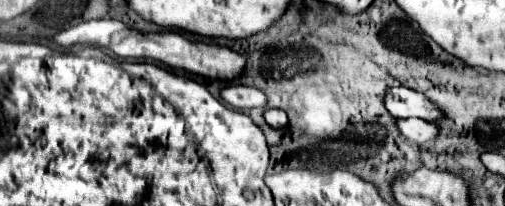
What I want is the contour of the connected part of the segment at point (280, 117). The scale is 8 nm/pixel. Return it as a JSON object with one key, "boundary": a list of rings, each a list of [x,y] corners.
{"boundary":[[[265,109],[265,121],[273,127],[273,129],[283,129],[289,125],[287,113],[281,109]]]}

